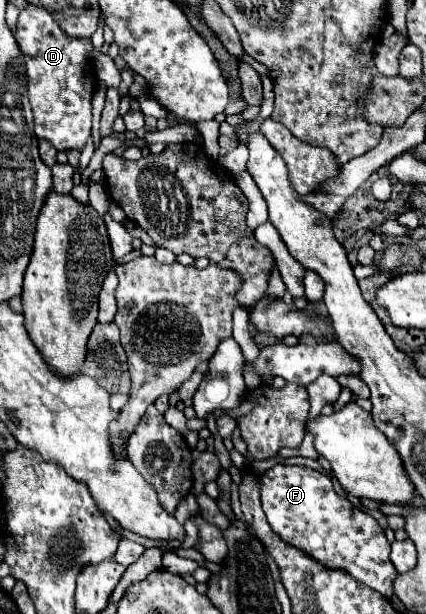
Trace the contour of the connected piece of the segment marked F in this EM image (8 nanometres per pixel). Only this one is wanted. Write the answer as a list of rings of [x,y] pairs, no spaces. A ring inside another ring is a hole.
[[[274,465],[262,475],[262,509],[276,535],[298,547],[326,567],[348,571],[356,581],[376,589],[384,597],[392,597],[392,581],[396,569],[390,561],[390,543],[374,517],[356,511],[352,503],[338,497],[332,481],[316,469],[300,465]]]

